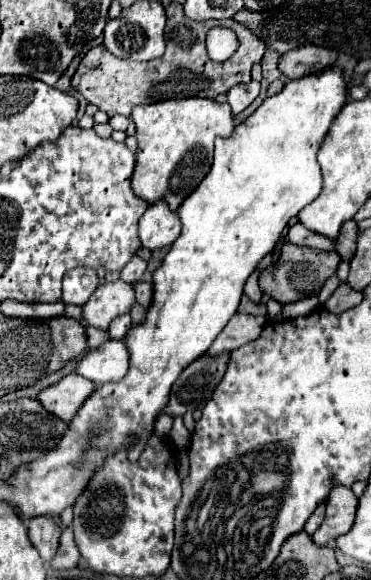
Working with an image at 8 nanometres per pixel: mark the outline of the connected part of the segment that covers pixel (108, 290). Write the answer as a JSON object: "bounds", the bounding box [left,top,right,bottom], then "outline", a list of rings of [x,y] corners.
{"bounds":[82,280,134,328],"outline":[[[124,280],[104,282],[96,288],[88,304],[82,306],[82,318],[96,328],[108,328],[108,324],[120,316],[128,314],[134,304],[134,288]]]}

